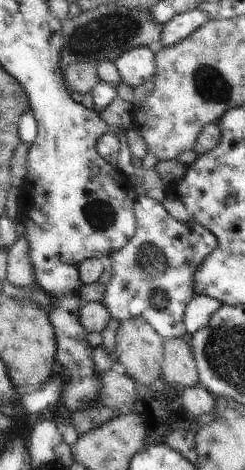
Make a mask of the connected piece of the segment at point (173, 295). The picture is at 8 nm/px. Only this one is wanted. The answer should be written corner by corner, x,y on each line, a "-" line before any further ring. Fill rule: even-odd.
149,196
137,197
134,213
134,237
107,258
107,267
112,267
113,273
102,303
110,311
111,319
124,322
142,317
165,339
181,338
186,334
186,307
196,295
194,273
216,249
217,239
199,223
174,219
160,202

